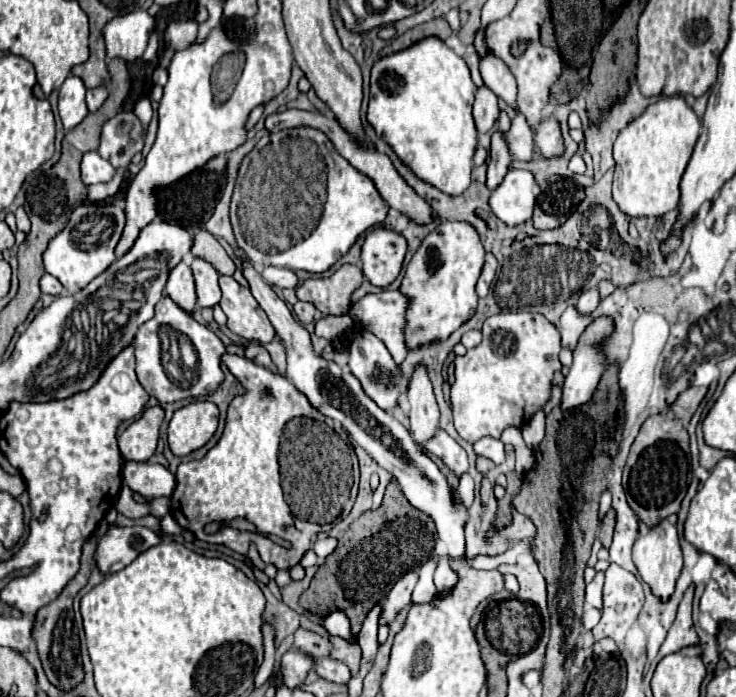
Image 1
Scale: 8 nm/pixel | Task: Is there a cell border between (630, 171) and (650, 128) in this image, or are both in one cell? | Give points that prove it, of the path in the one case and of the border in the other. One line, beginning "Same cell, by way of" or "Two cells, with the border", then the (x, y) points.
Same cell, by way of (641, 151)

